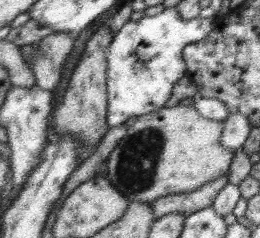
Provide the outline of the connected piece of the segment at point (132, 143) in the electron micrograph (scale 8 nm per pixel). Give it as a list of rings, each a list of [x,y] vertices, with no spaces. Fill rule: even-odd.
[[[192,105],[164,106],[140,115],[111,152],[106,177],[132,203],[150,204],[172,194],[202,189],[229,173],[235,151],[220,141],[223,130],[222,121],[204,118]]]

